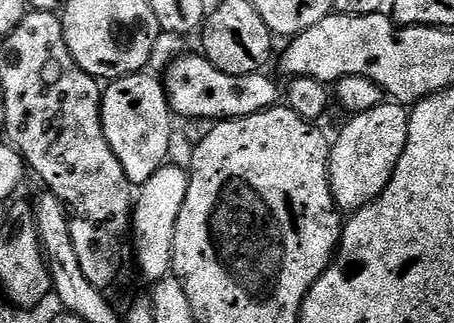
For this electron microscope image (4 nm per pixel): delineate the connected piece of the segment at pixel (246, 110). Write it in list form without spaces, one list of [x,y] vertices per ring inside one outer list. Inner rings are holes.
[[[184,54],[165,69],[161,76],[161,83],[167,92],[167,101],[171,103],[172,113],[176,117],[209,118],[218,122],[242,116],[252,116],[255,112],[264,112],[266,108],[276,107],[281,100],[281,88],[280,86],[278,88],[267,75],[266,71],[241,74],[240,76],[225,74],[221,70],[217,70],[217,66],[213,66],[213,62],[209,62],[207,57],[202,54],[196,54],[196,56]]]

